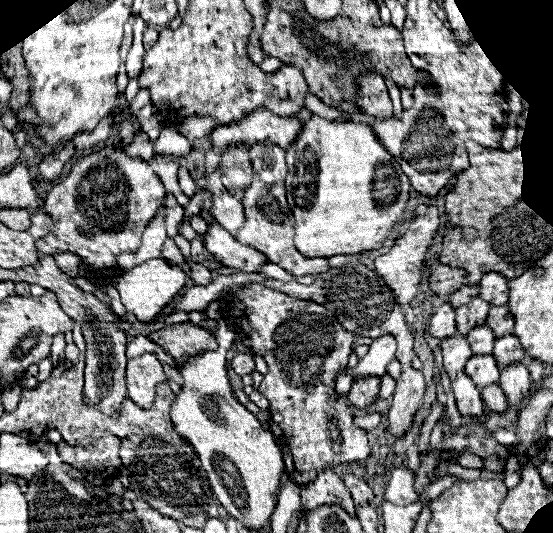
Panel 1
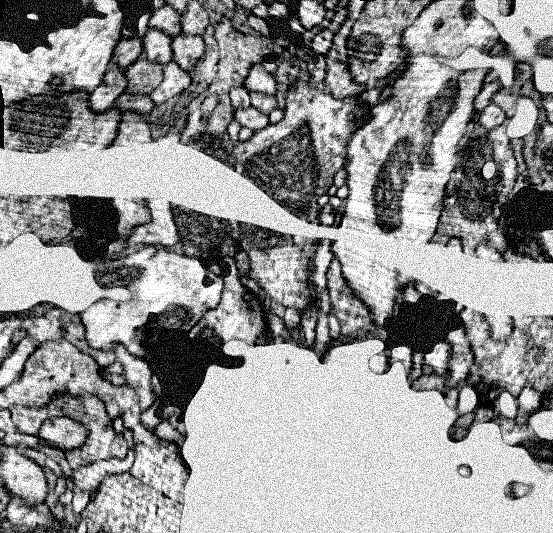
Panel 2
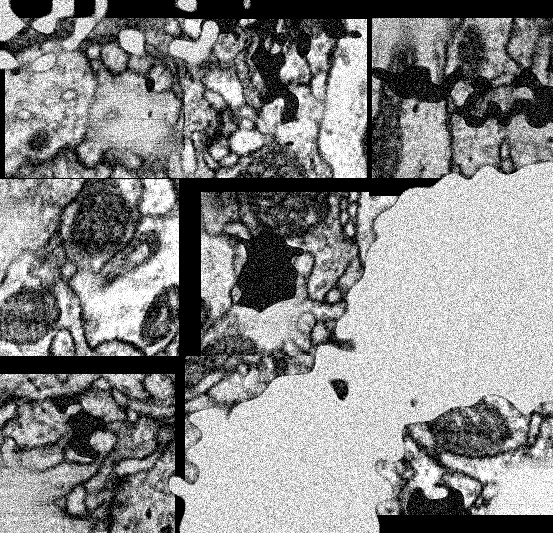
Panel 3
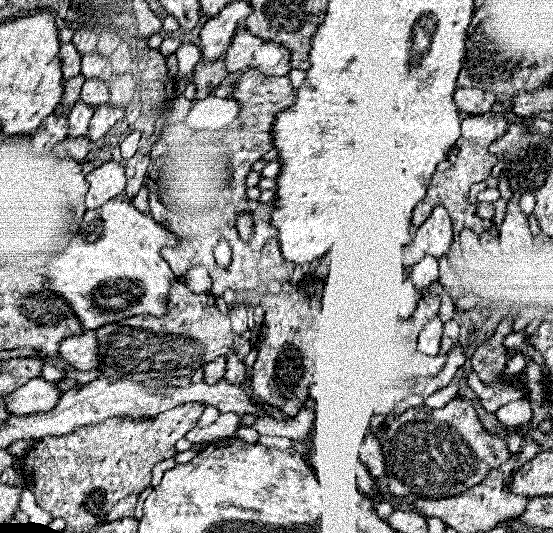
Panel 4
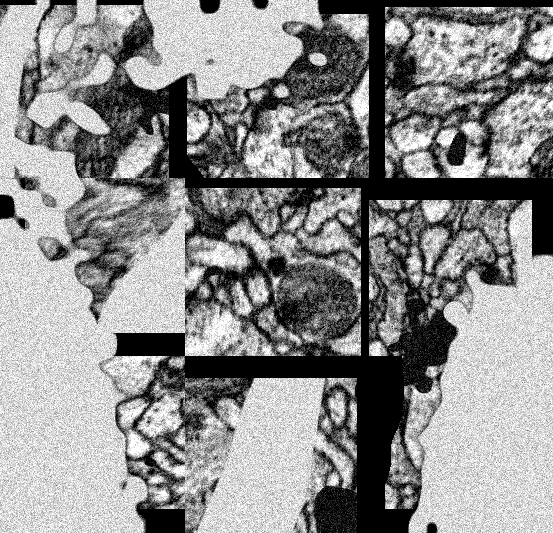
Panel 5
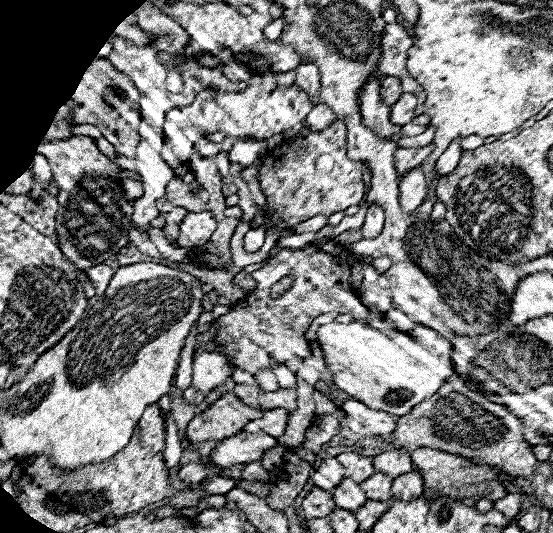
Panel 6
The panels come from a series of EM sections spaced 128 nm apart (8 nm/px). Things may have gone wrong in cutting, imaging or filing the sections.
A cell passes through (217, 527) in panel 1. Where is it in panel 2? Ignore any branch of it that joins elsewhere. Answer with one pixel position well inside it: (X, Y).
(491, 118)

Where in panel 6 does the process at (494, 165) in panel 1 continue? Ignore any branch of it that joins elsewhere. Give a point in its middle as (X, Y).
(446, 473)

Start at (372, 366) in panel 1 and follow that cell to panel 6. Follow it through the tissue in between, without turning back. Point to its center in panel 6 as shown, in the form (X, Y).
(209, 367)

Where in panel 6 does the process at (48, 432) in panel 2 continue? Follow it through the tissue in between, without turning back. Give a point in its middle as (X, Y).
(544, 293)

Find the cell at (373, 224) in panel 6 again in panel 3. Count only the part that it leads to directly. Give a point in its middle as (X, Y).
(306, 324)

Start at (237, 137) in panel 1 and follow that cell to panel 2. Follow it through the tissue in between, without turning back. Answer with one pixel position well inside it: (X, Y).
(138, 373)

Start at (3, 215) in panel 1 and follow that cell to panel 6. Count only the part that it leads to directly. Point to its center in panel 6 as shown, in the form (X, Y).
(390, 89)

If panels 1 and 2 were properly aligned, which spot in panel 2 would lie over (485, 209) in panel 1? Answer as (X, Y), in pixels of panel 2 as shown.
(40, 206)

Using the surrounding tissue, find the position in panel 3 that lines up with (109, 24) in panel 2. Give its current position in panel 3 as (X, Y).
(78, 80)

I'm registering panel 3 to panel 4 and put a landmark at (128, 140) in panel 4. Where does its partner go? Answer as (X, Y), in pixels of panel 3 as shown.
(186, 158)

